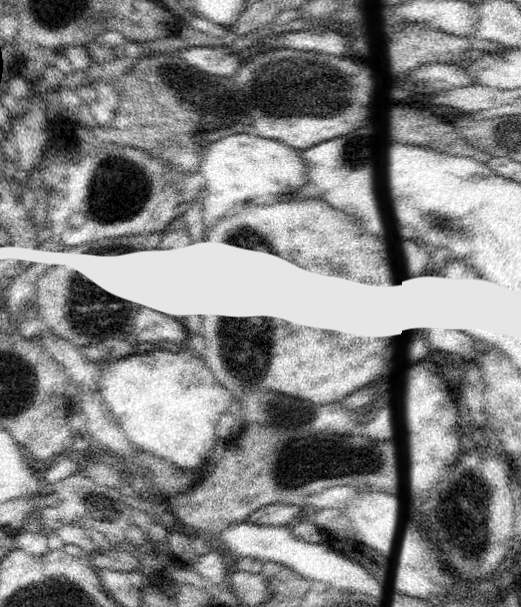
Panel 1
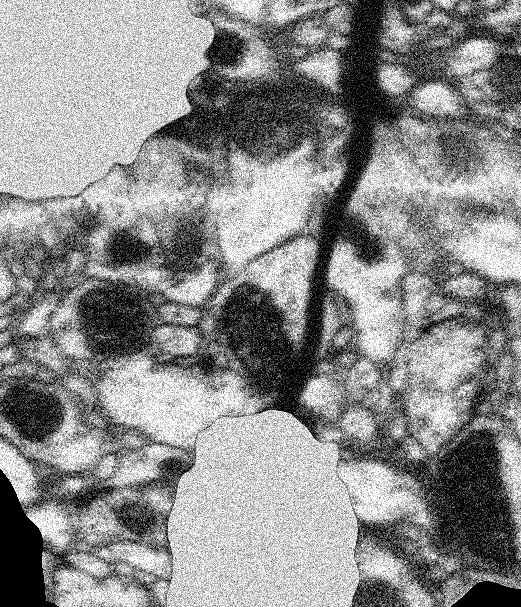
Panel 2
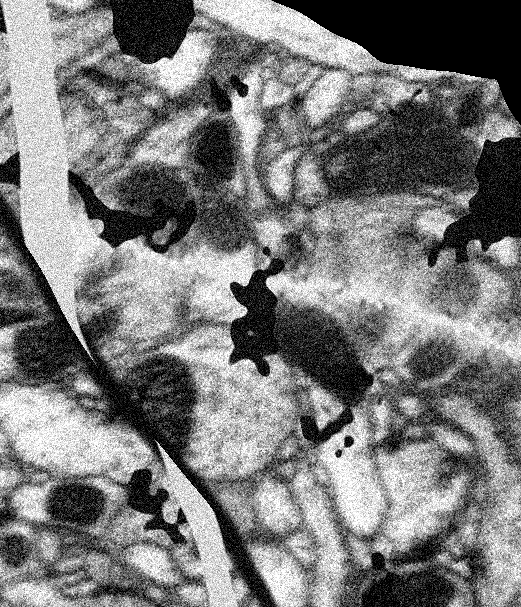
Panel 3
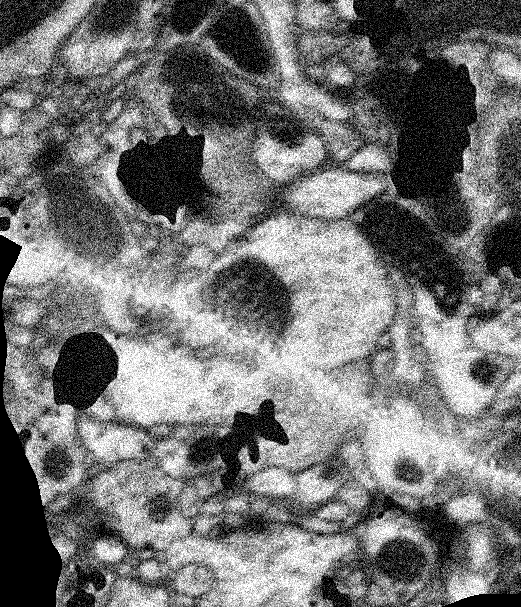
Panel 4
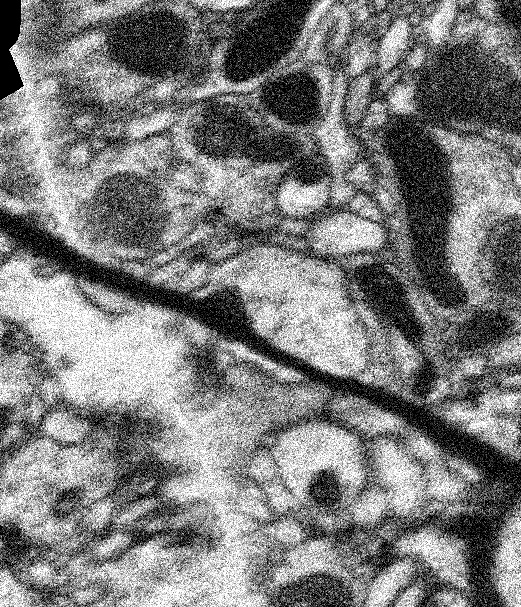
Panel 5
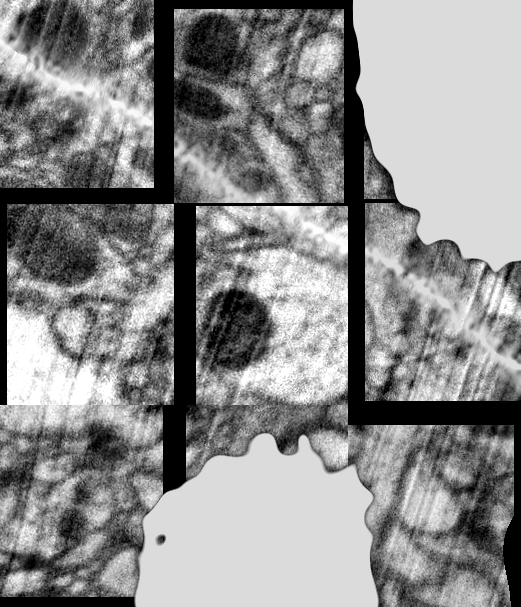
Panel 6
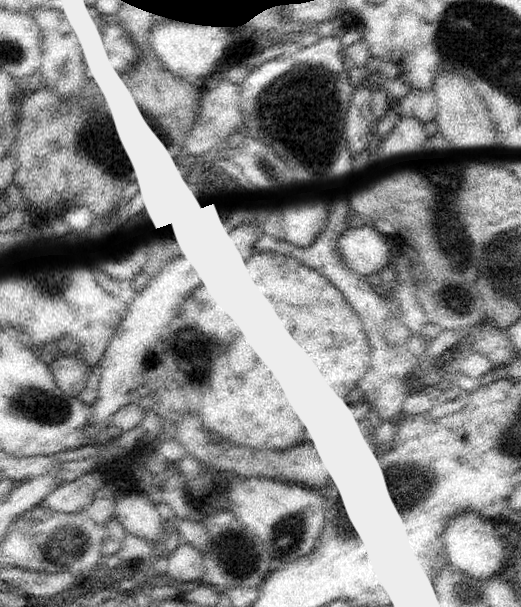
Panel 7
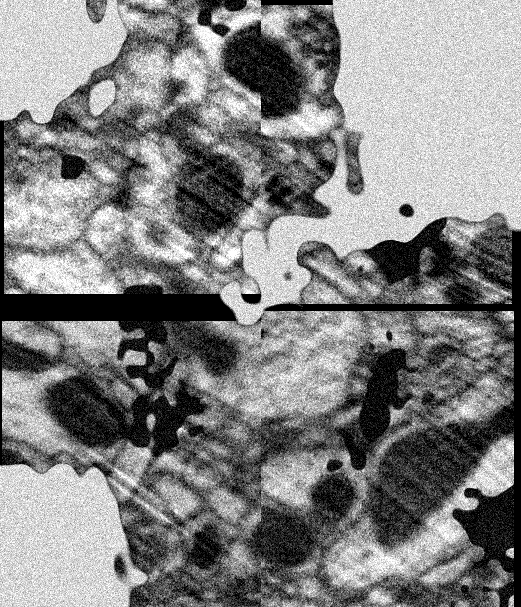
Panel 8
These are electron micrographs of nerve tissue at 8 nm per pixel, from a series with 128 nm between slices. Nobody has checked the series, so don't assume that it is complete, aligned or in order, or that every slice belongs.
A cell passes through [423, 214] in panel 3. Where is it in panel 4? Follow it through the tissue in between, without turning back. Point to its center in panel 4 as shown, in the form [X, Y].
[515, 71]

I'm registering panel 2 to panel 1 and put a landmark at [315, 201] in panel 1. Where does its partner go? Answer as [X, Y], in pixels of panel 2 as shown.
[297, 246]

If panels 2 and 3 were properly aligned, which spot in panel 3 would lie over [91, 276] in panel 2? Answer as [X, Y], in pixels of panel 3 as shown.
[17, 316]

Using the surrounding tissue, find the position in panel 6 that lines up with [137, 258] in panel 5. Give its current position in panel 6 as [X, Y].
[130, 250]

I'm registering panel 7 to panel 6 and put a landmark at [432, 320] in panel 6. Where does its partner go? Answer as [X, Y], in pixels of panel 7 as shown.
[448, 356]

